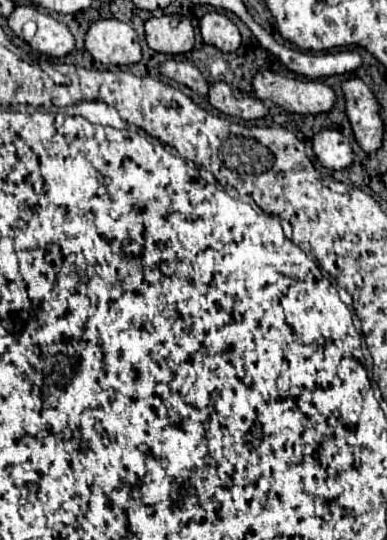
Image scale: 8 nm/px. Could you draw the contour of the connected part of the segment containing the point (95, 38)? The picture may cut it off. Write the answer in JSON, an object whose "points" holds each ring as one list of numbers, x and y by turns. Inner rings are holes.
{"points":[[117,18,93,22,85,36,85,48,105,66,129,66,141,60,141,46,133,26]]}

